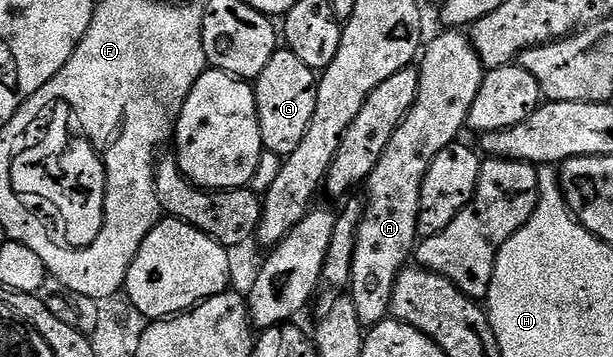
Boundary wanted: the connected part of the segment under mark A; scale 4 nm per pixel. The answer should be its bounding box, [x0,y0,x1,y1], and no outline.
[348,28,484,328]

